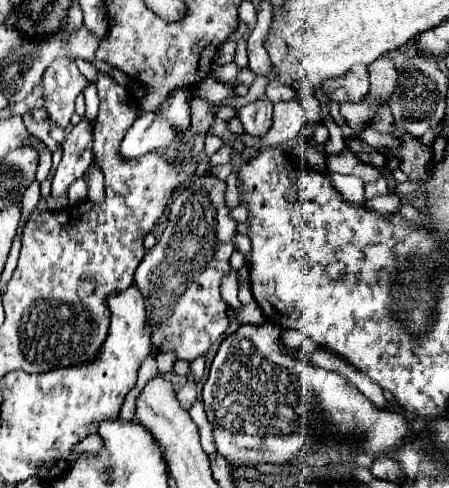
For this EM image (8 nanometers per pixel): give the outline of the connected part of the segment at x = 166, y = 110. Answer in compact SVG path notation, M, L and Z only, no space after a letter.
M175 90L155 114L139 116L121 142L121 156L139 158L157 152L159 148L167 148L177 134L185 132L191 124L187 96L189 90Z

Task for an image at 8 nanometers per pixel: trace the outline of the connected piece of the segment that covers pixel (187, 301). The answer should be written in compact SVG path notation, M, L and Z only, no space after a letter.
M215 176L193 178L173 200L161 238L135 272L135 284L145 298L155 352L175 352L179 360L193 362L205 356L211 344L227 330L229 306L221 300L219 282L231 270L229 256L235 232L237 222L229 216L225 204L225 182Z

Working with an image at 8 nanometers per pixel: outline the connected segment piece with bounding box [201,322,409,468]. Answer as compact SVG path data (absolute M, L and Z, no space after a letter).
M265 322L261 326L251 326L251 324L245 324L241 326L235 334L227 336L223 342L221 342L221 348L217 350L217 356L211 364L211 370L209 370L209 380L205 382L203 386L203 404L205 404L205 414L207 414L207 420L213 424L213 434L215 434L215 444L217 444L217 454L225 456L227 464L231 468L237 468L237 466L257 466L257 464L285 464L287 460L291 460L293 456L299 454L299 450L303 450L305 446L305 432L311 432L311 430L327 430L327 432L357 432L363 436L363 448L367 454L375 454L375 456L383 456L385 452L393 450L399 446L399 442L407 436L407 428L409 424L405 422L405 418L397 412L389 412L389 410L379 410L375 404L371 404L357 388L353 388L343 376L339 376L337 372L329 372L329 370L323 370L323 368L317 368L313 366L311 362L305 362L305 360L295 360L295 358L289 358L285 356L279 346L277 346L277 338L281 336L281 330L279 326L271 324L271 322Z

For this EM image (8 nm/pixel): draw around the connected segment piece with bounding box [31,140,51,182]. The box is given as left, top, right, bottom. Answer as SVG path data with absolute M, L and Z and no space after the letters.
M35 140L33 144L31 144L33 148L37 148L39 150L39 166L37 166L37 180L39 182L43 182L47 176L49 176L49 170L51 170L51 152L45 148L45 144L43 142L39 142L39 140Z

